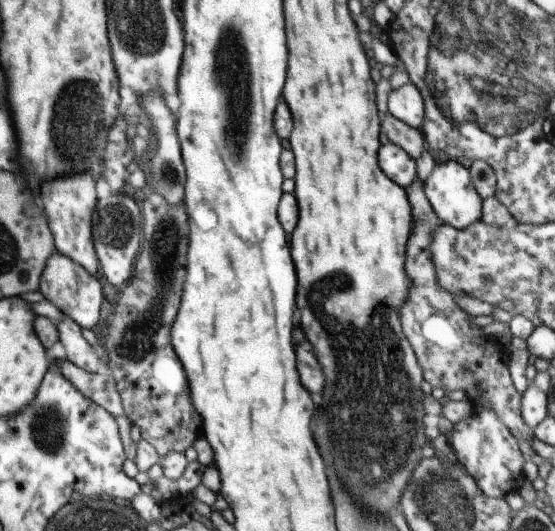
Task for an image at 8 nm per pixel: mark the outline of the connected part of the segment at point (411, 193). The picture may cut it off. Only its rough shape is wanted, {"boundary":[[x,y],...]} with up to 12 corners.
{"boundary":[[418,177],[405,188],[409,295],[399,312],[423,378],[490,405],[537,454],[509,352],[470,324],[431,262],[441,226]]}

